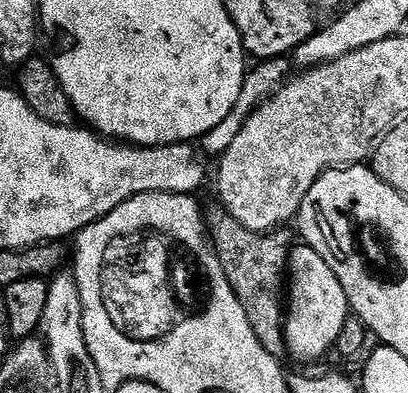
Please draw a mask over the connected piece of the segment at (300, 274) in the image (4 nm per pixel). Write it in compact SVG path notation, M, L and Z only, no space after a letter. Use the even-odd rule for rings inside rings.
M299 243L292 248L289 262L289 292L285 297L285 320L283 322L283 339L288 354L292 353L299 361L319 361L328 352L334 350L337 335L341 335L341 327L345 327L349 316L347 296L329 263L317 255L306 243Z

